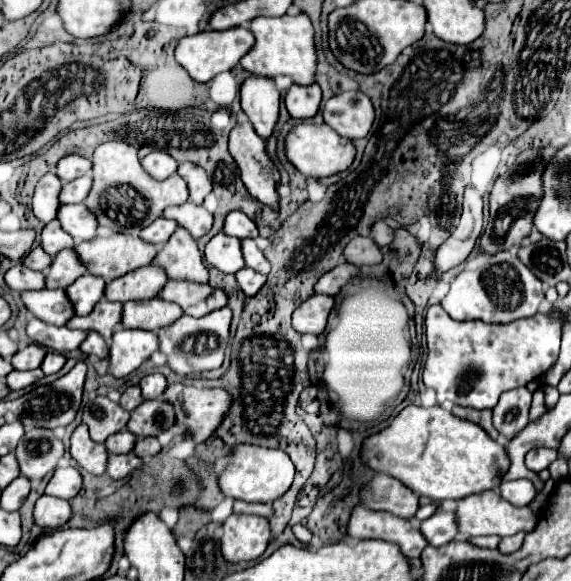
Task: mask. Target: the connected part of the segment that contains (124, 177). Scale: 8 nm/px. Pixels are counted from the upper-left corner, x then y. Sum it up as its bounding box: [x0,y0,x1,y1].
[87,141,189,235]

